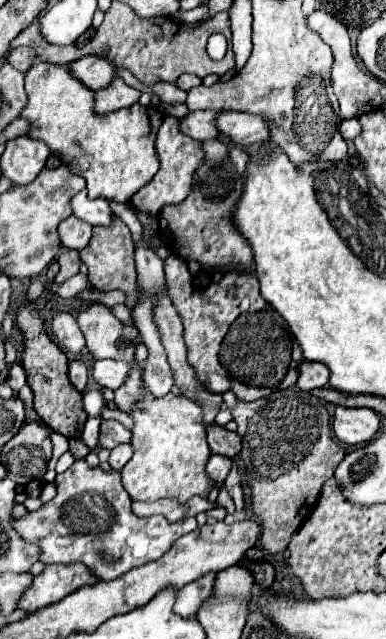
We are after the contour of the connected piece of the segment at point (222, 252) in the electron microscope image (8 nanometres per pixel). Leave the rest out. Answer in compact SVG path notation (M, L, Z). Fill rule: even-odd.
M213 138L203 142L207 160L195 174L193 192L175 206L165 206L159 216L159 238L167 248L173 248L183 260L197 260L207 268L223 268L223 270L245 270L253 262L251 246L243 240L239 232L235 232L231 224L231 208L235 206L241 190L243 176L235 172L233 164L227 162L227 146L221 138Z

